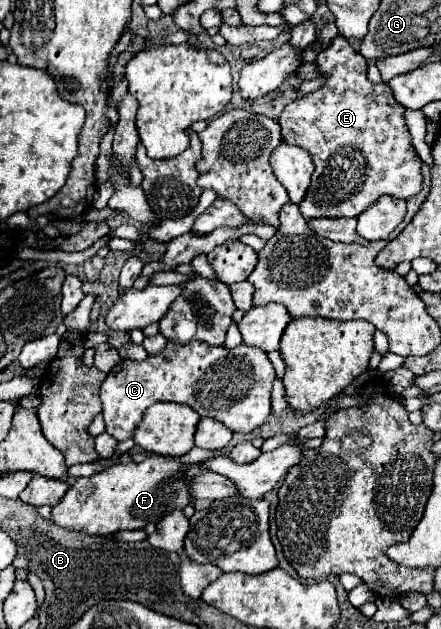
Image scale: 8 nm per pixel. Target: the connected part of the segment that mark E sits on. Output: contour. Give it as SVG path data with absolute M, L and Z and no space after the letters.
M338 34L330 42L330 46L320 52L320 58L316 60L318 60L320 72L328 74L328 82L320 90L306 94L304 98L288 104L278 120L282 126L282 138L310 152L316 166L308 194L298 204L304 218L308 220L324 218L324 216L352 218L364 212L378 196L388 194L402 200L414 196L422 186L422 174L420 174L422 162L412 148L410 132L402 118L404 106L400 106L400 102L392 98L392 90L388 90L386 82L372 84L366 78L368 60L362 54L358 54L344 36Z

